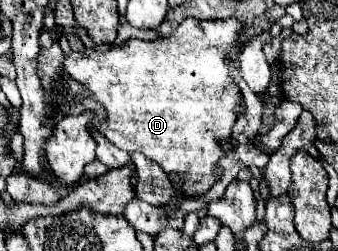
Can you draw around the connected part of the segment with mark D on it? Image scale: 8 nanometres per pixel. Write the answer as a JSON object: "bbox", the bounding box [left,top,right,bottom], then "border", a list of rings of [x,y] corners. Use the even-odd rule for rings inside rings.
{"bbox":[63,19,243,195],"border":[[[183,19],[169,37],[155,41],[145,39],[127,39],[119,47],[111,47],[105,53],[97,53],[91,47],[85,47],[83,53],[71,51],[63,57],[63,71],[69,79],[87,87],[91,97],[105,107],[105,121],[95,127],[107,141],[115,147],[129,153],[143,153],[149,161],[157,163],[167,175],[177,175],[183,185],[183,195],[207,193],[211,185],[219,179],[215,175],[219,159],[225,151],[219,145],[219,139],[231,137],[235,125],[235,109],[243,105],[241,89],[231,79],[229,69],[239,67],[239,47],[235,41],[243,25],[235,19]]]}

